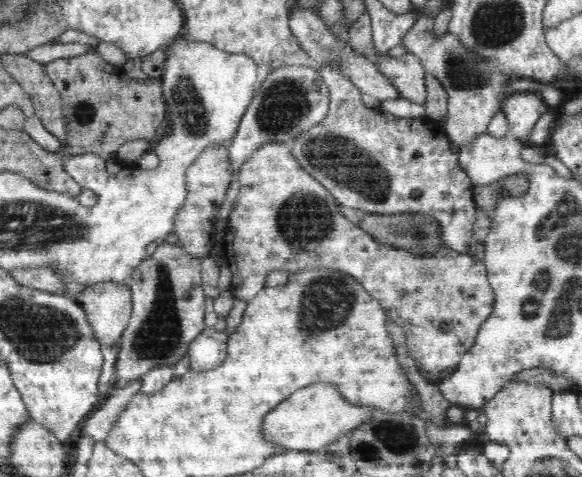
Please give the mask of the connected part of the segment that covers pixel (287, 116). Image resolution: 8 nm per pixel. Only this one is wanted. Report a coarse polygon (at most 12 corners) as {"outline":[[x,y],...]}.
{"outline":[[281,64],[255,90],[229,149],[228,226],[244,160],[294,143],[328,114],[318,68]]}

